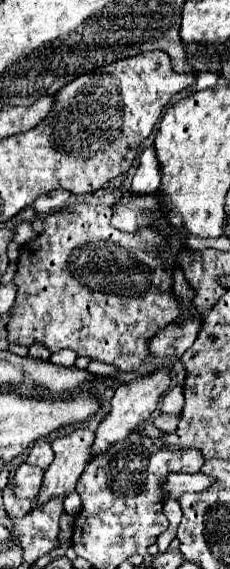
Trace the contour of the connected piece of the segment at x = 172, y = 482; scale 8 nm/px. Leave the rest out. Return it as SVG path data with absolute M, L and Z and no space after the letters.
M196 473L196 475L172 475L166 481L166 489L164 489L164 497L166 499L178 499L184 493L200 493L206 491L208 485L214 483L214 477L206 475L206 473Z

